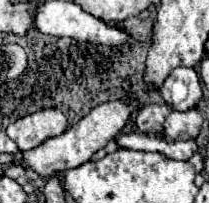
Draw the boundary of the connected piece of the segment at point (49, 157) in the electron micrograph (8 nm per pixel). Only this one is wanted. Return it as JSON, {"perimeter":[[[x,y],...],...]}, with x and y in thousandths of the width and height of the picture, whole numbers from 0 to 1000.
{"perimeter":[[[531,498],[531,507],[493,507],[474,527],[455,527],[426,567],[407,567],[368,616],[330,626],[311,655],[225,685],[215,704],[196,704],[187,724],[120,744],[120,793],[148,833],[167,833],[196,872],[215,862],[263,862],[301,833],[359,833],[397,803],[416,803],[435,783],[445,754],[464,754],[474,734],[493,734],[531,685],[560,675],[560,655],[589,635],[589,616],[608,606],[627,547],[646,537],[646,498]]]}

